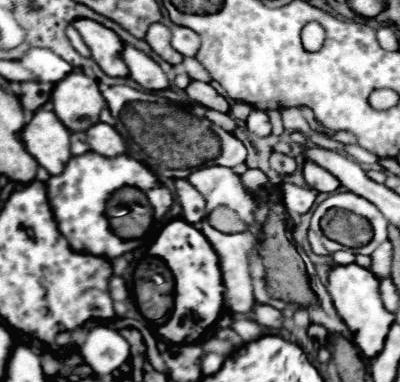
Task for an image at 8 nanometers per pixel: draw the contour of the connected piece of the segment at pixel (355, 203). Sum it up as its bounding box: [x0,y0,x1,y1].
[310,191,384,255]

